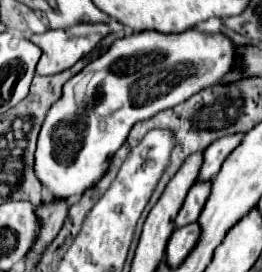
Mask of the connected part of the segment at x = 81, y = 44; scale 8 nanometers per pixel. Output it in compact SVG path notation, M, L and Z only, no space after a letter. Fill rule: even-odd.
M76 23L66 29L50 29L46 33L32 35L30 39L34 45L42 49L36 73L56 75L66 71L84 55L88 55L108 33L110 27L106 23Z

